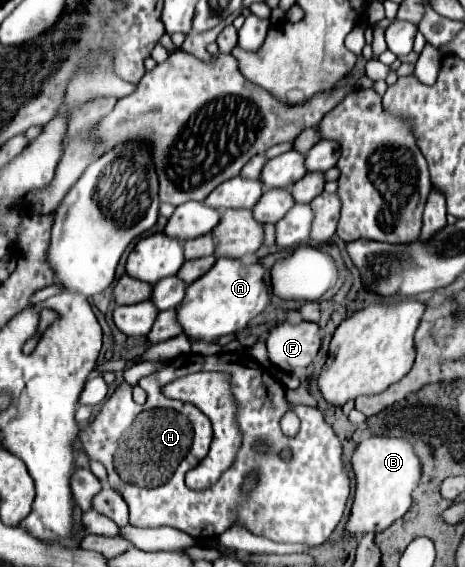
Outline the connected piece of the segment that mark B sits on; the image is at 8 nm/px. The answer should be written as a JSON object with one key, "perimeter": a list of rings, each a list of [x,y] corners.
{"perimeter":[[[372,435],[356,447],[352,455],[352,469],[356,473],[356,497],[346,529],[360,539],[364,533],[384,531],[410,509],[412,493],[422,477],[422,461],[410,441]]]}

